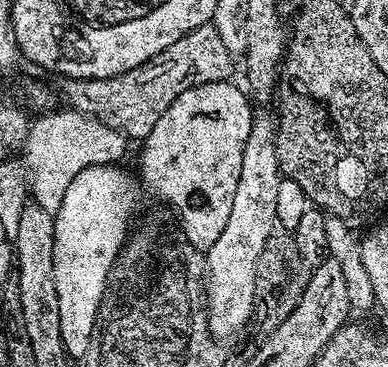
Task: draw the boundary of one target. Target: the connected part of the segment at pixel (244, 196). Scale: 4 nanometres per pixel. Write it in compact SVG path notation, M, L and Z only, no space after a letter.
M262 114L255 118L244 145L244 161L240 161L240 181L236 181L236 197L228 225L212 245L205 248L206 309L210 332L219 341L245 328L251 322L256 306L251 300L251 287L256 281L256 261L264 245L276 231L276 192L283 176L278 166L278 140L273 118Z

